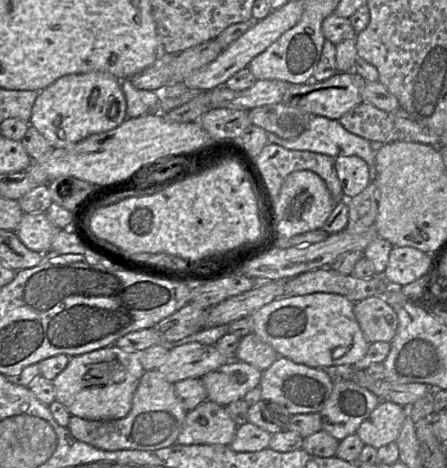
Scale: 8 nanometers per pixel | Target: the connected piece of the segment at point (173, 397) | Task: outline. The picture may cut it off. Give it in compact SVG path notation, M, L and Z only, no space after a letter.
M149 370L140 379L133 397L132 408L125 418L91 421L71 416L67 428L75 439L101 450L156 451L177 443L187 413L174 391L174 384L167 381L159 370Z

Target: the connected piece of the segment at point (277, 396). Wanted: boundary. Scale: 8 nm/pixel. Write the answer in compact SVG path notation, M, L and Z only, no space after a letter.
M281 356L263 371L260 381L262 400L278 407L289 416L320 413L332 393L333 386L333 378L326 369L307 367Z

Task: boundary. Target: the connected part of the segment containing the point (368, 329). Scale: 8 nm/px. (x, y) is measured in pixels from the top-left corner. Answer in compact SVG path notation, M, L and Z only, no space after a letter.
M372 296L356 302L354 315L369 343L390 343L396 335L398 316L384 300Z

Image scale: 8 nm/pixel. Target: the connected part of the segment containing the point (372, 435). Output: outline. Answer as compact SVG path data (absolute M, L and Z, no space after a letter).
M381 402L359 426L356 435L364 445L379 449L396 442L406 418L406 408Z

